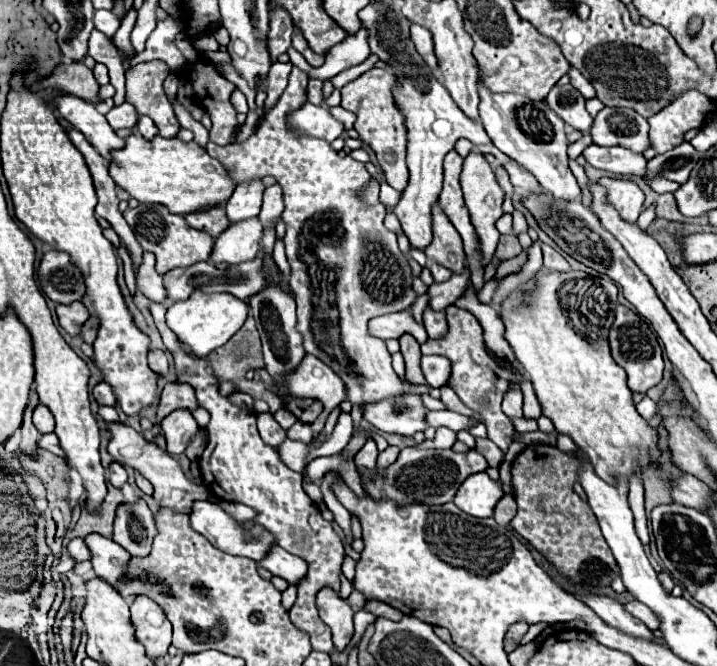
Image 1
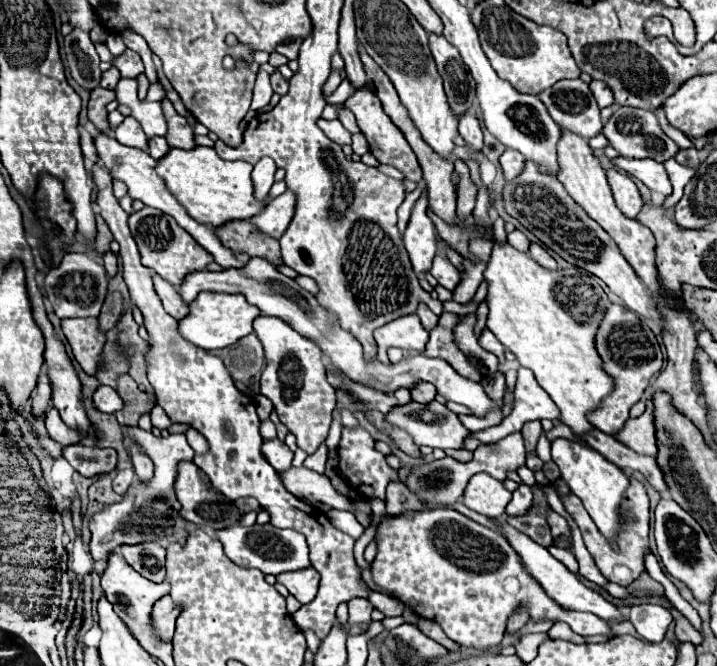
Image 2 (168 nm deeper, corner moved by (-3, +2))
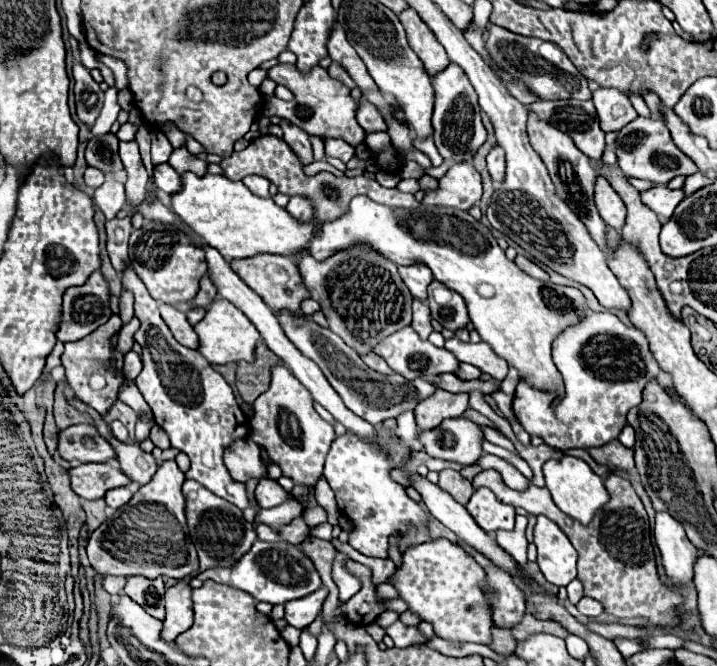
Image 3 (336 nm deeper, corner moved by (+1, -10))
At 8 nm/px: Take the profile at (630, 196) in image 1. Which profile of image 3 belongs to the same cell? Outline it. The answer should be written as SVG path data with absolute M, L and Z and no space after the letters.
M598 176L596 178L596 186L594 186L594 202L596 202L596 208L600 212L600 218L620 230L626 222L626 206L622 202L622 198L614 192L614 188L608 184L606 178Z

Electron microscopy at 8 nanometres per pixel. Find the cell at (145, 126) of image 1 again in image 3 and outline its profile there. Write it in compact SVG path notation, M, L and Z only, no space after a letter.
M158 164L154 166L154 184L158 190L172 194L180 190L180 174L170 168L170 164Z

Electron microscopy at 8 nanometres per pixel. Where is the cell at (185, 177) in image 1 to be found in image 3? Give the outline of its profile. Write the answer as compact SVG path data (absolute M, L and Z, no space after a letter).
M192 172L182 174L182 190L172 196L174 212L186 222L194 234L198 234L204 244L216 248L228 262L240 258L252 258L258 254L280 254L298 258L302 250L308 250L316 260L326 260L334 252L342 252L354 246L368 246L374 252L380 252L386 260L392 260L396 266L412 266L412 264L426 264L434 278L442 282L446 288L458 292L468 308L470 322L480 334L480 338L492 346L492 350L504 358L510 366L514 366L522 378L526 378L536 388L544 388L550 392L562 392L562 376L554 366L550 348L552 340L570 324L576 324L584 316L584 296L576 288L556 286L552 282L534 280L532 276L524 274L512 260L506 258L504 250L498 246L496 238L490 230L474 220L468 212L460 212L458 208L440 208L432 206L418 206L414 210L406 208L390 208L370 200L368 196L352 198L348 212L332 222L298 222L292 218L284 208L274 204L272 198L258 198L254 196L242 182L232 182L226 176L212 176L206 174L198 178Z

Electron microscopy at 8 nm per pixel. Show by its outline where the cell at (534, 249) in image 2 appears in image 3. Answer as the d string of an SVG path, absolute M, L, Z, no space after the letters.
M516 256L514 262L528 274L528 276L532 276L532 278L536 278L536 280L548 280L548 274L538 266L538 264L534 264L532 260L528 260L526 256Z

